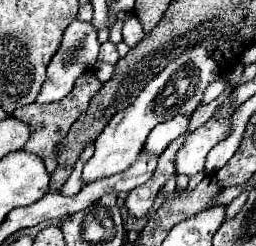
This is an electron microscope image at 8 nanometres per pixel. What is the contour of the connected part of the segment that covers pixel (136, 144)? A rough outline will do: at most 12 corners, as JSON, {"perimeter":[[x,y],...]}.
{"perimeter":[[193,45],[115,113],[83,181],[125,171],[155,125],[189,115],[219,79]]}

